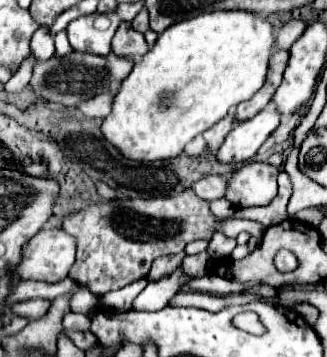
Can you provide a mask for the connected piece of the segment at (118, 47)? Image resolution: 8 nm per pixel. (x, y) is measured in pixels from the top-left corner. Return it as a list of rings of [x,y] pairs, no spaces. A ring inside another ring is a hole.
[[[121,22],[119,24],[119,28],[117,28],[115,36],[113,36],[111,48],[113,48],[113,52],[117,56],[131,56],[135,60],[141,58],[149,50],[143,34],[137,32],[137,30],[133,30],[129,22]]]

